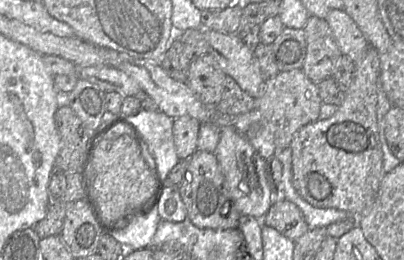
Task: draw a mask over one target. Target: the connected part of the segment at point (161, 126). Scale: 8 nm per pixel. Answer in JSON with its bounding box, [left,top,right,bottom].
[127,109,179,180]

